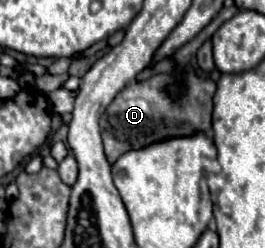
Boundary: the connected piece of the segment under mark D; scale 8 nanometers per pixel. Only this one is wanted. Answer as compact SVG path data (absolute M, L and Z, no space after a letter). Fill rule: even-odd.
M186 67L184 73L186 73L186 93L180 97L178 103L174 103L170 95L164 93L164 85L168 85L174 79L172 75L154 75L146 81L132 81L114 97L114 101L106 107L104 115L100 117L100 133L110 163L114 163L122 153L130 149L140 149L168 137L192 135L198 131L206 135L212 133L216 83L212 79L200 79L192 67Z

